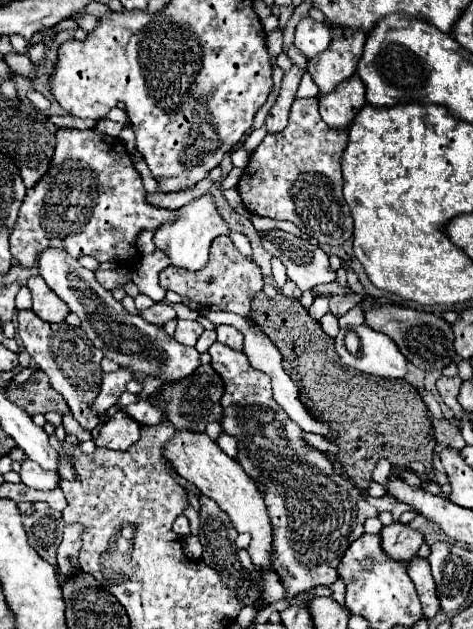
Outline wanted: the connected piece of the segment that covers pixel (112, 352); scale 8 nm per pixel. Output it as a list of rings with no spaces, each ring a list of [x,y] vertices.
[[[63,249],[41,251],[37,255],[37,267],[49,289],[53,289],[71,307],[71,311],[79,315],[79,319],[83,321],[81,327],[85,329],[93,345],[101,349],[105,357],[133,369],[133,373],[137,373],[135,381],[145,383],[147,375],[159,375],[165,383],[173,383],[181,377],[187,377],[201,365],[195,347],[185,347],[169,337],[163,327],[149,325],[147,321],[141,321],[139,315],[129,315],[123,305],[117,303],[113,295],[97,283],[95,273],[81,267],[79,261],[67,255]]]

